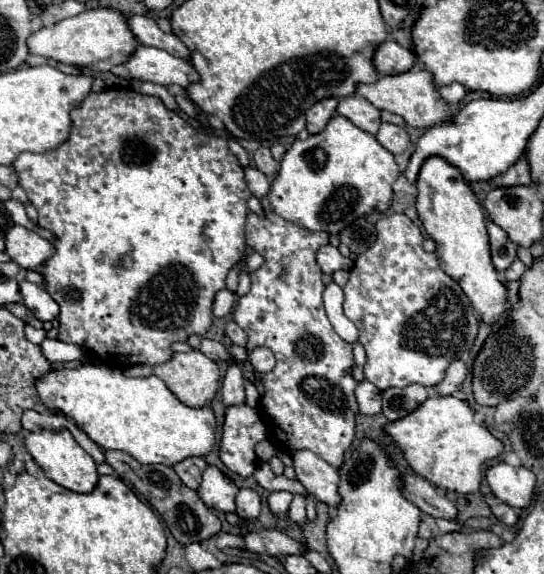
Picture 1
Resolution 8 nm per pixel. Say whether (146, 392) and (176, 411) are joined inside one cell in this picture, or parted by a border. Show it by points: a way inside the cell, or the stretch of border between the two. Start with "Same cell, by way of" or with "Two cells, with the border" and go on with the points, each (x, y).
Same cell, by way of (161, 402)

